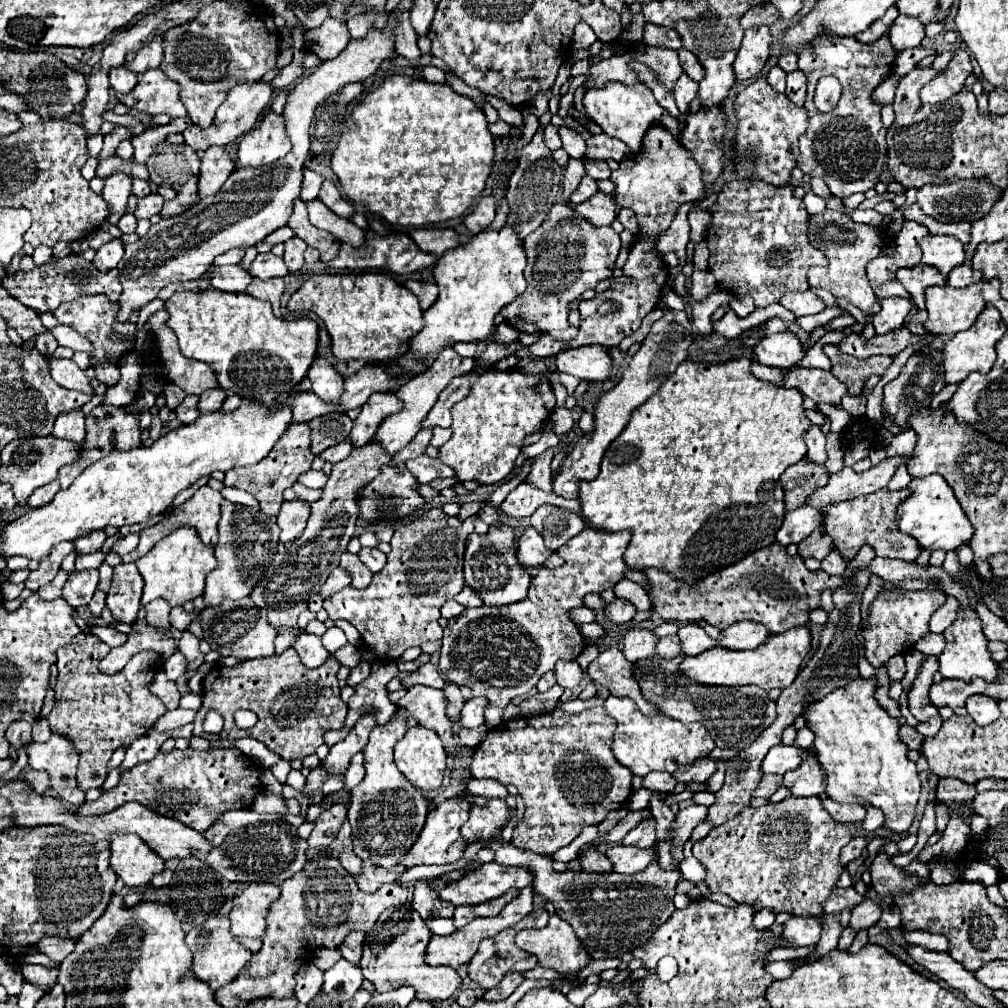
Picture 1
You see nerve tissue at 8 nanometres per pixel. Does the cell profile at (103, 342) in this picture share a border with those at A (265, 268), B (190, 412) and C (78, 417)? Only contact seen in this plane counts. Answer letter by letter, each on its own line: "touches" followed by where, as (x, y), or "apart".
A: apart
B: apart
C: apart

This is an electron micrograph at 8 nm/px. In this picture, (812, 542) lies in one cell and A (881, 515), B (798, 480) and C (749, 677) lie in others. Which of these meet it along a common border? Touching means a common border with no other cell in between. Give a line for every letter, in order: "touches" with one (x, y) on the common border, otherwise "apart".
A: touches (828, 535)
B: apart
C: apart

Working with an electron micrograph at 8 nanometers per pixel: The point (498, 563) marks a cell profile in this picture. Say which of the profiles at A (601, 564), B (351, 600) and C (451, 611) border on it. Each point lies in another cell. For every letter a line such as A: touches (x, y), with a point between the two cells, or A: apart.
A: touches (516, 601)
B: touches (463, 558)
C: apart

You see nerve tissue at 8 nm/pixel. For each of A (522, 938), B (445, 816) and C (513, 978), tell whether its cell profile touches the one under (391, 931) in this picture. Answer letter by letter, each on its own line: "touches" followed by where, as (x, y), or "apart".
A: apart
B: apart
C: apart

